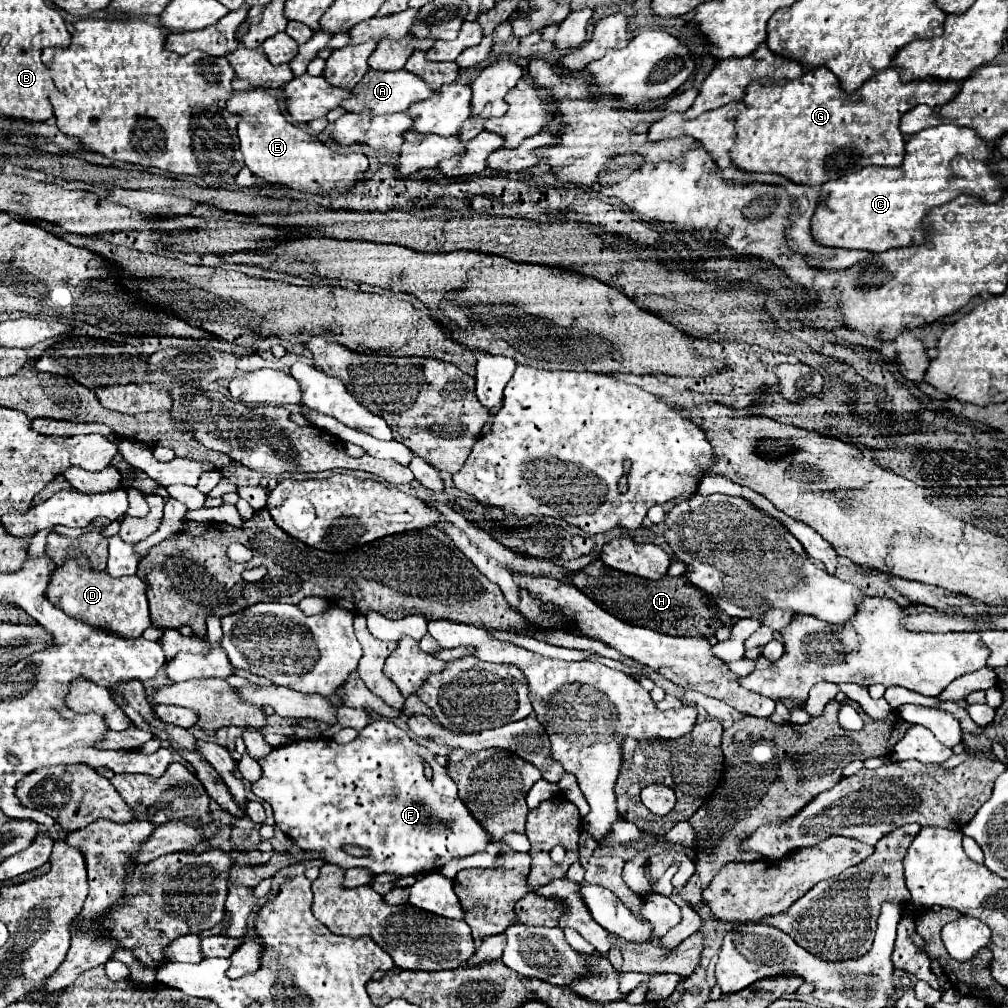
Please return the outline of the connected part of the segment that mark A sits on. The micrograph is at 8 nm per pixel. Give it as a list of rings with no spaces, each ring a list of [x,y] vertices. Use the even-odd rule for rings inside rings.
[[[401,69],[401,71],[369,71],[355,87],[353,87],[353,95],[349,99],[345,99],[341,103],[341,107],[345,107],[347,111],[355,111],[355,113],[367,113],[367,115],[387,115],[387,113],[399,113],[399,111],[407,111],[411,103],[417,101],[425,101],[427,97],[433,97],[435,91],[423,81],[419,79],[415,73]]]

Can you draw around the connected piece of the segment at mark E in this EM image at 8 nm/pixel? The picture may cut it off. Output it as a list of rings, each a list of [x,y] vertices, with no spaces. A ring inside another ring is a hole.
[[[265,89],[233,91],[227,101],[227,111],[241,117],[237,131],[245,165],[267,183],[287,185],[297,191],[327,193],[333,187],[349,189],[369,167],[369,161],[363,153],[337,153],[311,133],[303,131],[299,125],[289,123],[277,105],[277,99]]]

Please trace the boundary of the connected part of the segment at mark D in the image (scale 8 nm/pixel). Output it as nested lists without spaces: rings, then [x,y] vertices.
[[[79,553],[65,559],[63,565],[57,565],[49,579],[47,599],[63,613],[75,619],[83,619],[87,625],[101,627],[109,633],[131,639],[139,637],[151,625],[145,591],[147,587],[137,575],[111,577],[105,571],[95,571],[89,563],[89,557],[85,553]]]

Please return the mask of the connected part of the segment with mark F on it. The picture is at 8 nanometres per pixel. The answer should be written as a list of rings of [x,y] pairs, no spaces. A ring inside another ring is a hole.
[[[389,719],[367,723],[351,743],[341,745],[323,737],[291,741],[283,747],[275,747],[267,757],[257,761],[263,775],[253,783],[251,791],[273,807],[275,823],[287,837],[305,853],[319,855],[325,863],[343,869],[365,867],[373,875],[391,873],[397,879],[407,879],[417,871],[439,871],[455,859],[485,851],[491,843],[491,833],[475,821],[473,813],[459,799],[457,785],[447,769],[435,761],[435,755],[427,747]],[[343,845],[355,845],[367,855],[347,855],[341,849]]]

